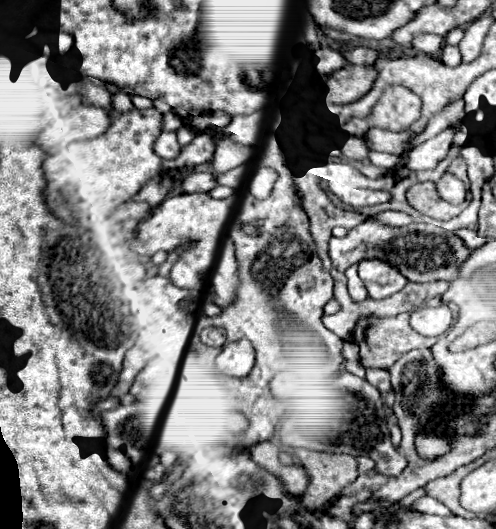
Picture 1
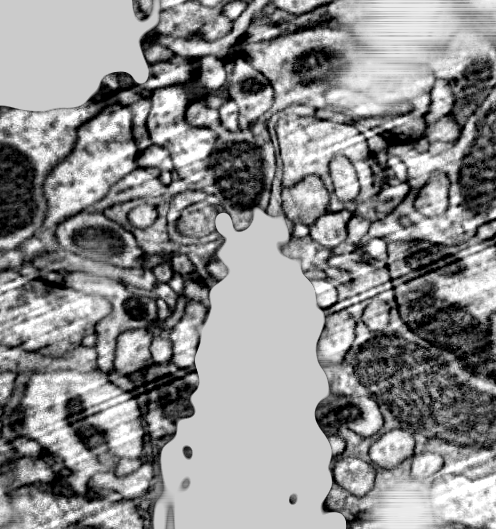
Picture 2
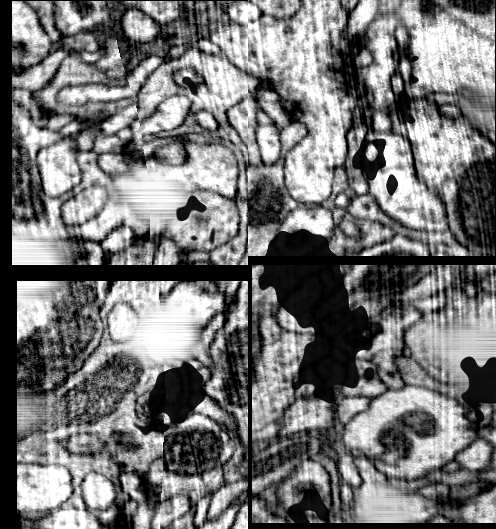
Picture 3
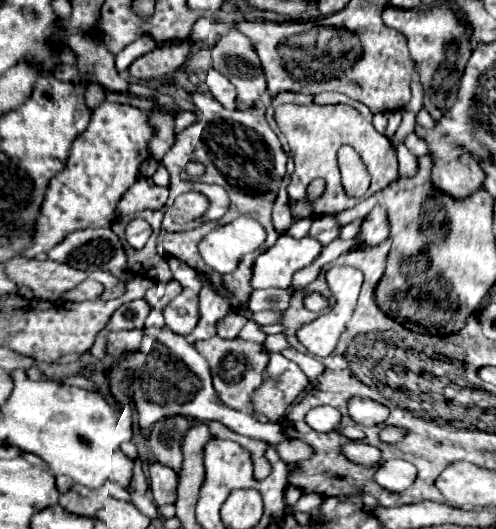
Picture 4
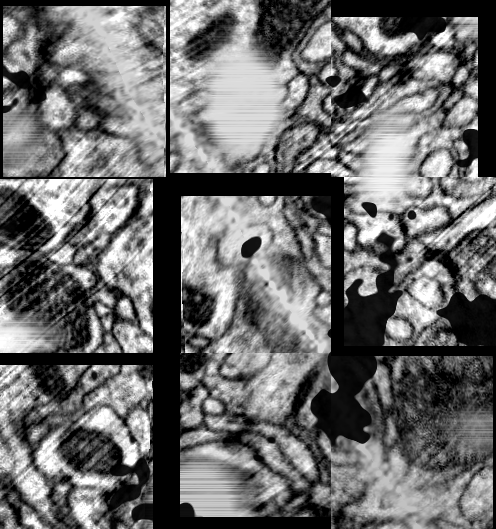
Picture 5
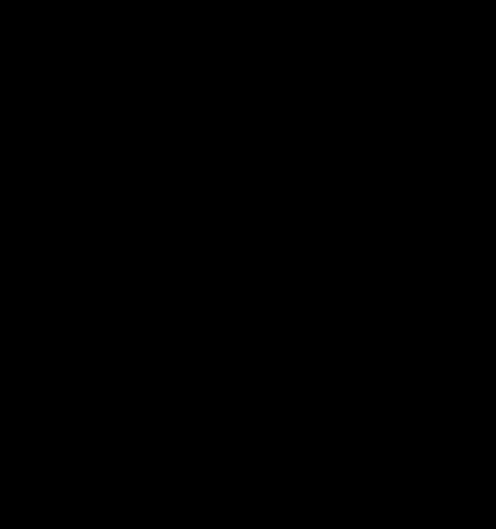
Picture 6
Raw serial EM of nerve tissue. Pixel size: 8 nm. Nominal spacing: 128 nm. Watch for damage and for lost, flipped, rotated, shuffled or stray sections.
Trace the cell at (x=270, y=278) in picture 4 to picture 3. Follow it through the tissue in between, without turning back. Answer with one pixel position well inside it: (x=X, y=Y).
(x=195, y=302)

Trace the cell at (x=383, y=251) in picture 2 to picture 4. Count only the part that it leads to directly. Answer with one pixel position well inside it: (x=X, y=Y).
(x=375, y=228)

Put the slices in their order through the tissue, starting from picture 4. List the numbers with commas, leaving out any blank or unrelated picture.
4, 2, 3, 5, 1

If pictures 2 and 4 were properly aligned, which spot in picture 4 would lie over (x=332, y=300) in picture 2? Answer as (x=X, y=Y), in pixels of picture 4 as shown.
(x=331, y=303)

